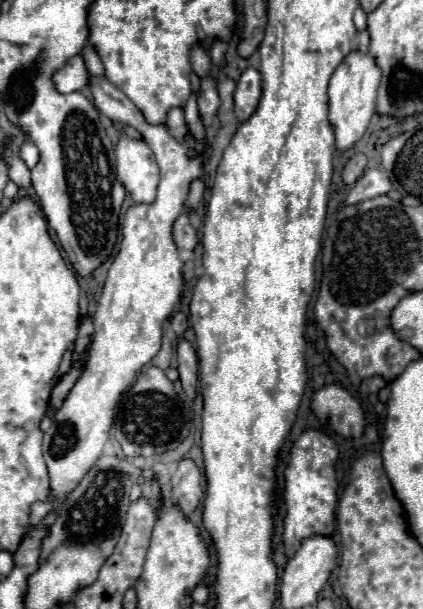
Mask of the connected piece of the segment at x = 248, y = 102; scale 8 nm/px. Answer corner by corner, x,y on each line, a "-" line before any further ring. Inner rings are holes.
248,68
240,80
238,88
234,92
234,114
238,122
244,122
252,116
252,112
258,106
258,100
262,96
262,78
256,68

